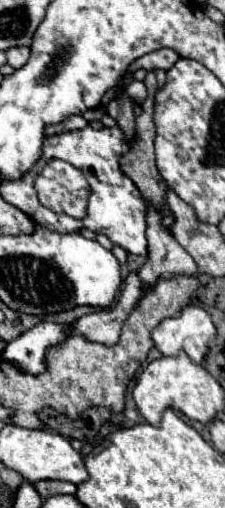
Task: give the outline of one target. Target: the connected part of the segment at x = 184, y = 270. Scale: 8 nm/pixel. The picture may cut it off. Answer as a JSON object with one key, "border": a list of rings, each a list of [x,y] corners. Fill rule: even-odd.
{"border":[[[146,200],[146,238],[148,238],[148,260],[140,268],[140,280],[144,286],[156,284],[160,276],[194,274],[196,262],[178,246],[178,240],[162,224],[162,212]]]}

